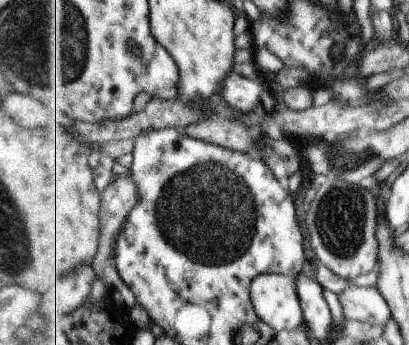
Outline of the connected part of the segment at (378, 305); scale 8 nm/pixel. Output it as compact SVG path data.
M352 284L338 297L344 317L348 320L384 327L392 319L391 308L377 287L357 287Z

